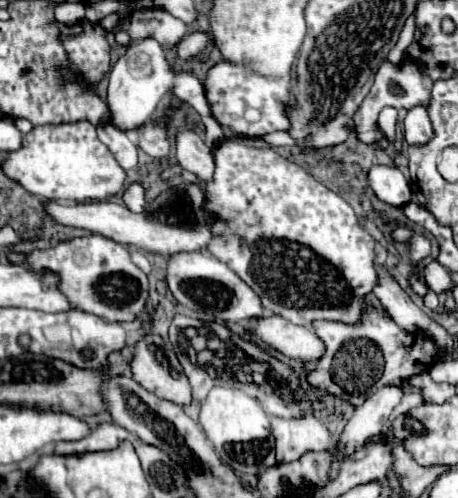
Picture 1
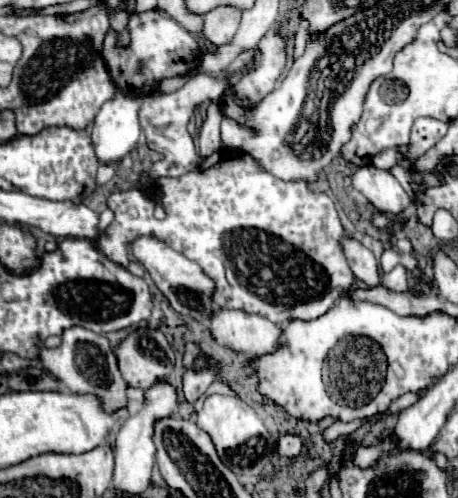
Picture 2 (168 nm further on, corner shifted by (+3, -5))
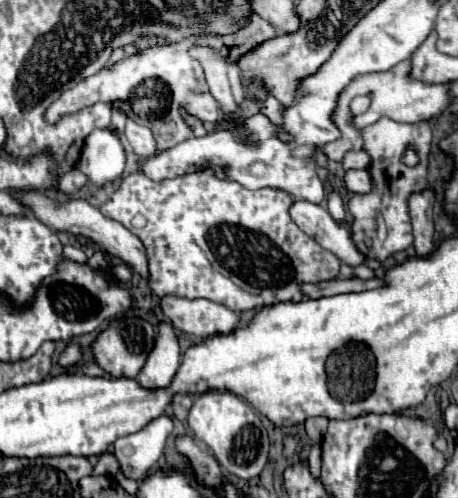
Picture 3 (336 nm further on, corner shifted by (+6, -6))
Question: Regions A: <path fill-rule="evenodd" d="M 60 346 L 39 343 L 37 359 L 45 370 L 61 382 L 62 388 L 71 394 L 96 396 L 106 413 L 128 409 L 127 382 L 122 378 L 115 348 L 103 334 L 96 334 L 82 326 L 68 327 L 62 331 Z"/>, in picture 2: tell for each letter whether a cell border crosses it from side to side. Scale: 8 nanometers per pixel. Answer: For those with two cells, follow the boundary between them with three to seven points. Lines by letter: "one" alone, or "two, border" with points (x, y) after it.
A: one

